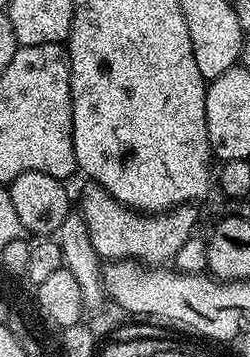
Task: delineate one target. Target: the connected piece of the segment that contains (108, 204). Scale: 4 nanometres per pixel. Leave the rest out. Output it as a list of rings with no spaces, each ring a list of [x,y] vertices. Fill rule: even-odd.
[[[87,181],[85,185],[82,195],[79,198],[77,195],[76,210],[84,220],[84,228],[88,228],[92,248],[96,248],[99,258],[103,260],[129,260],[141,262],[151,268],[162,268],[173,263],[184,240],[195,237],[194,225],[198,222],[199,208],[197,205],[176,206],[156,214],[148,214],[120,204],[120,200],[113,198],[100,184]]]

